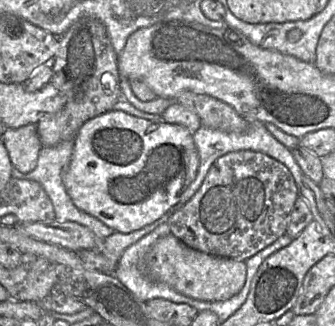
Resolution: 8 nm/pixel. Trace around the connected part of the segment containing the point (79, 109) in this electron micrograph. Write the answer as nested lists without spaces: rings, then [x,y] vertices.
[[[91,16],[81,17],[58,37],[59,48],[50,82],[65,96],[66,103],[60,111],[44,115],[36,123],[42,147],[75,140],[81,126],[89,119],[112,110],[120,95],[118,55],[100,20]]]

